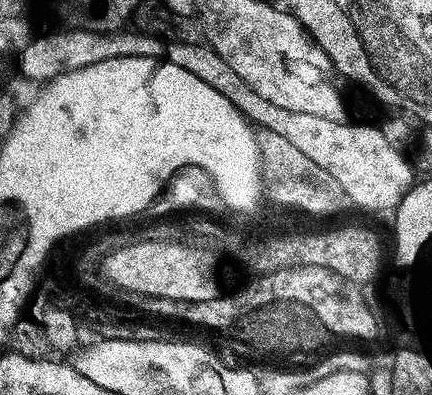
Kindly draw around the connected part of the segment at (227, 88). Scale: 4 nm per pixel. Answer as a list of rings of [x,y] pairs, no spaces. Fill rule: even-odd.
[[[80,27],[63,29],[46,36],[39,35],[24,50],[19,51],[20,70],[28,79],[41,81],[40,83],[49,82],[58,75],[89,67],[90,64],[101,63],[106,59],[161,59],[164,56],[165,61],[193,73],[216,92],[222,93],[222,96],[234,104],[240,114],[253,125],[285,137],[294,148],[300,149],[313,160],[314,164],[326,169],[346,192],[353,207],[358,206],[368,212],[395,211],[406,192],[415,185],[416,176],[404,158],[406,156],[403,151],[390,146],[377,125],[354,124],[355,121],[352,120],[340,122],[308,112],[293,112],[288,108],[281,108],[278,104],[263,99],[258,92],[254,92],[242,76],[206,44],[172,41],[165,44],[163,39],[126,28],[106,33],[84,30]],[[164,45],[168,45],[166,54],[163,54]]]

